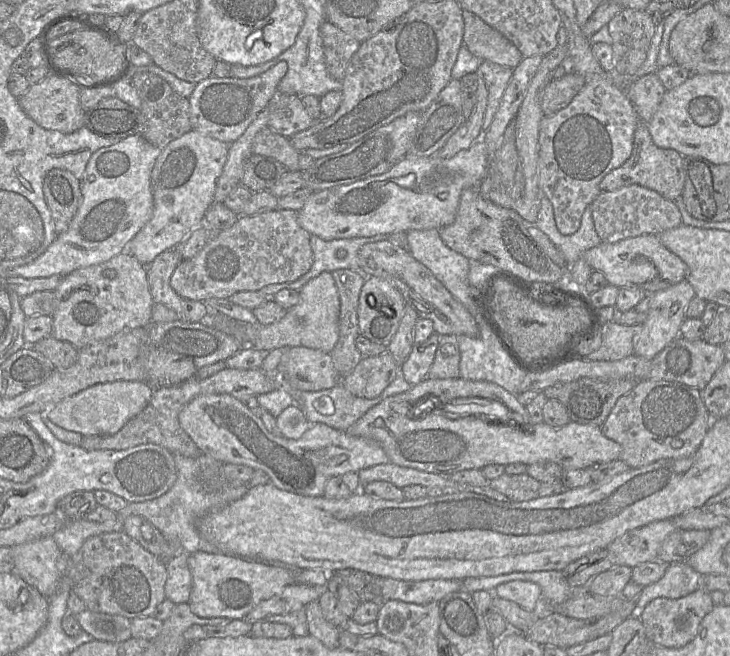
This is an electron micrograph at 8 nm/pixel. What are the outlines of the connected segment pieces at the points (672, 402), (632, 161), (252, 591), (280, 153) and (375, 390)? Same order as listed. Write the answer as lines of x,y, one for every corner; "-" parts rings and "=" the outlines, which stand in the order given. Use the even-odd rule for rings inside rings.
638,380
630,392
617,400
601,431
622,447
619,459
634,469
660,459
694,454
709,430
708,415
699,389
674,381
=
639,121
637,124
631,156
620,167
605,175
599,188
601,191
614,191
633,184
651,189
670,201
682,195
685,186
683,156
676,150
656,146
647,124
643,121
=
197,551
188,556
188,566
192,575
192,588
187,603
191,611
202,618
243,619
261,601
280,593
288,585
328,584
328,573
320,569
293,572
286,565
246,560
231,554
=
264,128
255,135
252,154
272,157
291,172
299,170
300,152
292,146
290,139
269,128
=
388,351
374,357
363,357
340,383
357,397
373,399
400,374
400,366

